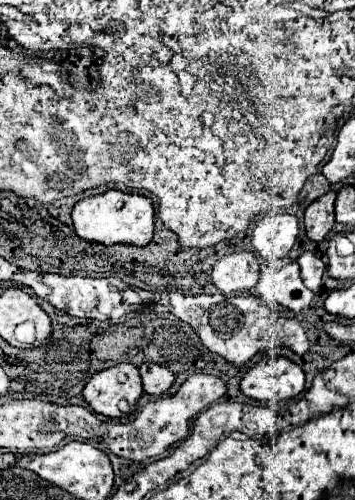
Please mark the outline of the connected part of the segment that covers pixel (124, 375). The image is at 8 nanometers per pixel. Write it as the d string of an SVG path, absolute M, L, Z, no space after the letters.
M118 363L108 369L96 371L86 383L82 395L96 413L102 413L106 417L122 417L118 401L126 399L130 407L134 407L142 395L138 367L134 367L132 363Z

